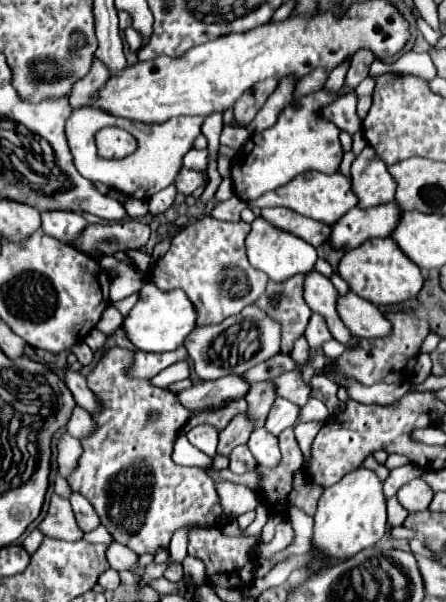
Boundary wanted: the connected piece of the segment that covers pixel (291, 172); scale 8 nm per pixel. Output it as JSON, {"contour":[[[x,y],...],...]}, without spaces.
{"contour":[[[320,90],[308,96],[302,96],[298,102],[290,102],[280,114],[272,128],[262,134],[252,134],[244,146],[232,158],[232,182],[234,192],[240,200],[256,200],[262,194],[276,190],[288,184],[296,174],[302,172],[324,172],[334,174],[342,162],[342,146],[340,146],[340,128],[330,120],[322,118],[320,110],[332,104],[338,98],[336,92]]]}

